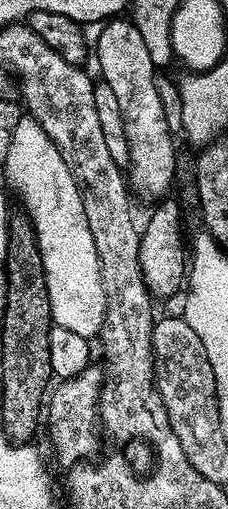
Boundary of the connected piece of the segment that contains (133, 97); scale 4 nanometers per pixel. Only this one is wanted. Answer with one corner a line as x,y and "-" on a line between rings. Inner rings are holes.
111,18
101,25
98,45
92,52
98,55
101,83
112,86
120,101
120,114
124,114
124,134
128,134
128,187
135,197
158,202
174,184
174,171
178,168
178,152
174,149
174,136
166,121
166,104
158,93
158,80
148,45
133,19

